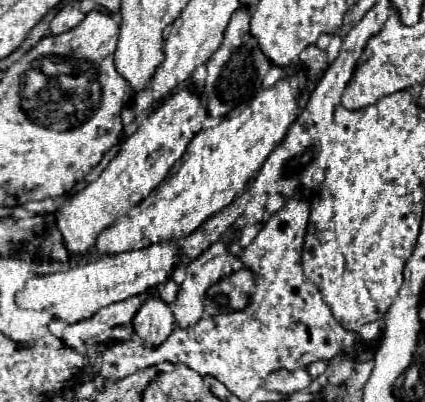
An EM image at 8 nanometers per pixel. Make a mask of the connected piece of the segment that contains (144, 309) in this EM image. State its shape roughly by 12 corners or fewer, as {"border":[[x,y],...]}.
{"border":[[159,297],[145,299],[133,319],[135,335],[159,345],[175,319]]}

